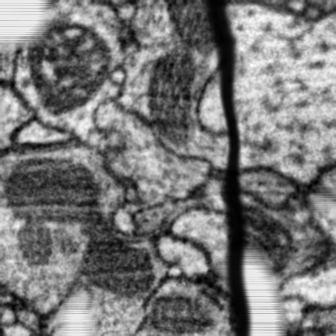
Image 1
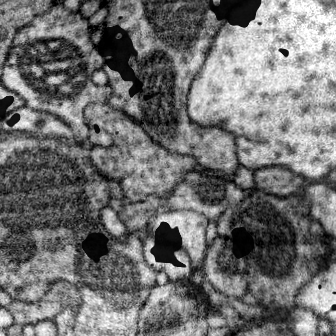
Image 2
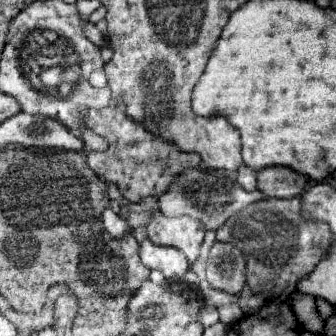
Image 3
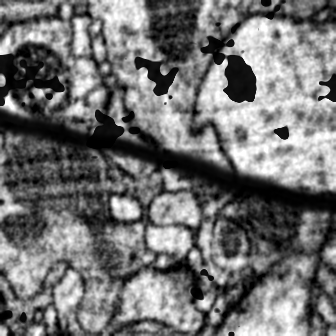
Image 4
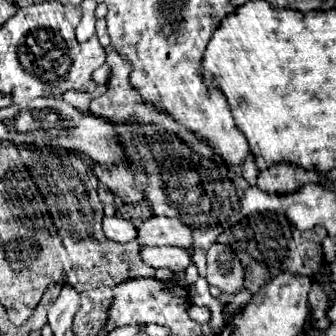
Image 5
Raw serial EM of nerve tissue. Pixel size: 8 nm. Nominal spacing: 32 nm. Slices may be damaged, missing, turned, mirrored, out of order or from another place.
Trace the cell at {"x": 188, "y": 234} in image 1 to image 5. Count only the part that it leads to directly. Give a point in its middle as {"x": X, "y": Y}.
{"x": 158, "y": 232}

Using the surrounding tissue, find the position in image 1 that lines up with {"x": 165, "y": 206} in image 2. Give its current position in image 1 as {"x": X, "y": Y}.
{"x": 184, "y": 206}

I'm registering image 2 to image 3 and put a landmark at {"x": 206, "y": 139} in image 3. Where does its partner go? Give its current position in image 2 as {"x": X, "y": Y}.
{"x": 202, "y": 141}

